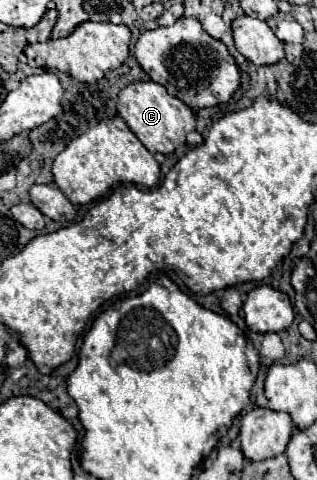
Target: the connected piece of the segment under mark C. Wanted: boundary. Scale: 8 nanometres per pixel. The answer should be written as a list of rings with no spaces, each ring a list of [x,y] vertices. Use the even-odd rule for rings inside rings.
[[[135,81],[129,83],[117,101],[117,111],[135,137],[151,151],[151,153],[173,153],[181,143],[185,143],[185,135],[195,129],[193,111],[177,97],[169,95],[163,85],[155,81]]]

